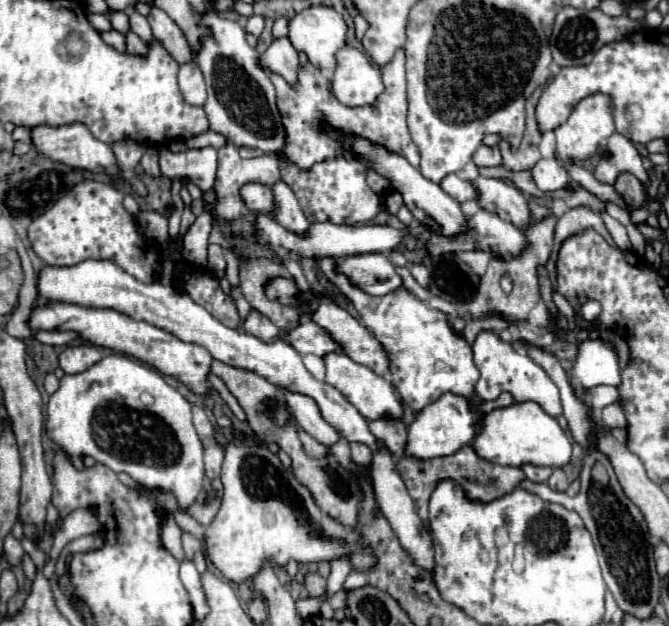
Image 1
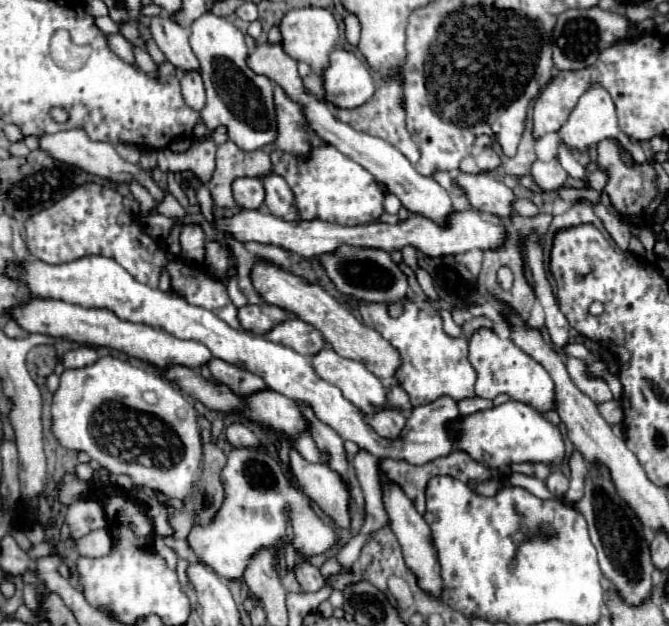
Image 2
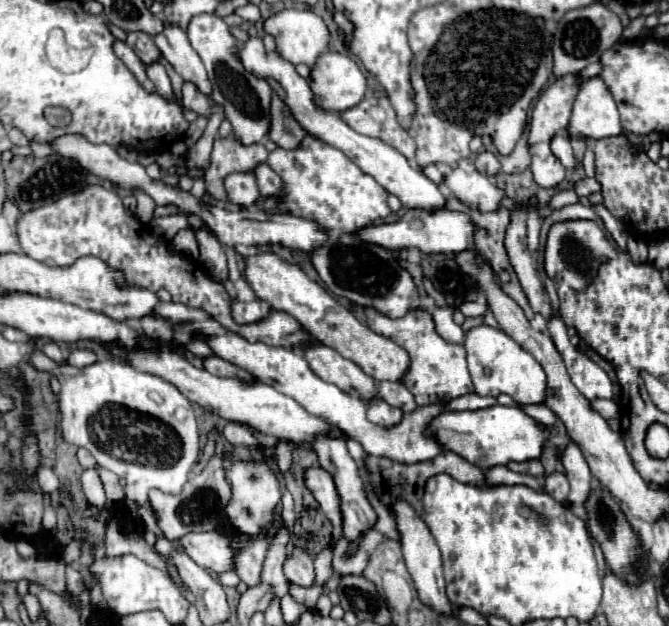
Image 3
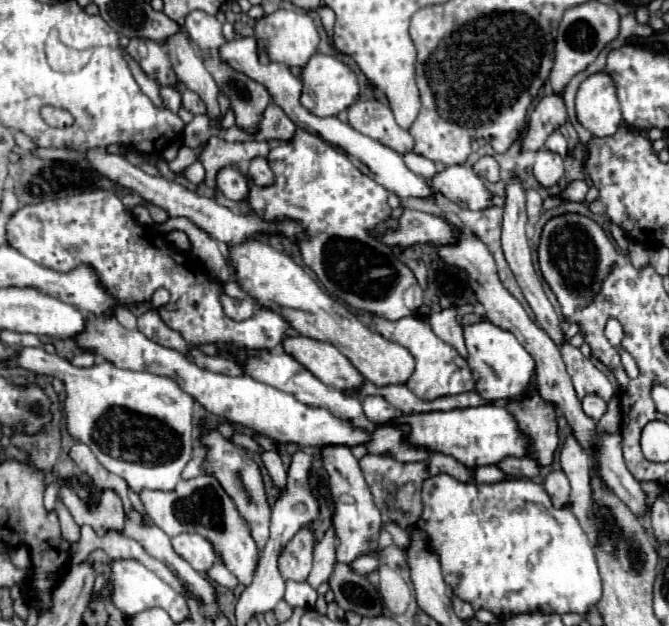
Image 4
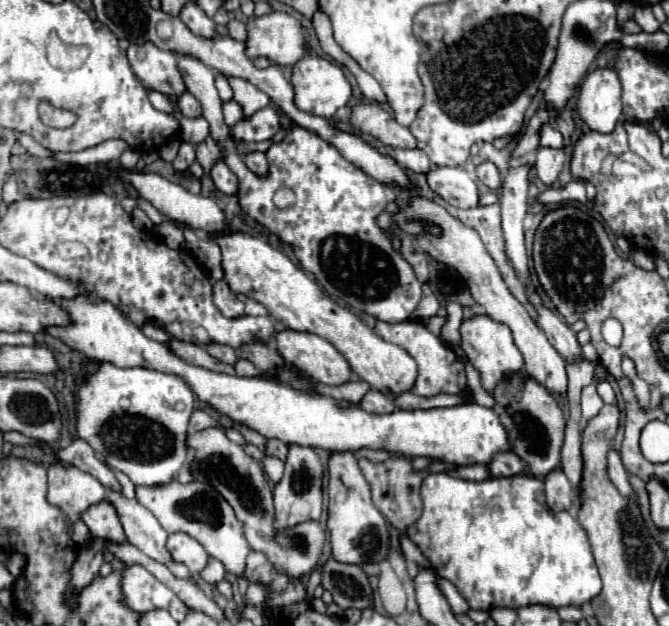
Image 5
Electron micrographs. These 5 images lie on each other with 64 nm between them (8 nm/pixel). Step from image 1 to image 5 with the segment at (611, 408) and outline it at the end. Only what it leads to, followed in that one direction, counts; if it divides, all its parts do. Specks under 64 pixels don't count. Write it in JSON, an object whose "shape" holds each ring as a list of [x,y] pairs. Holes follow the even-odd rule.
{"shape":[[[590,384],[588,388],[584,388],[580,404],[582,404],[582,416],[584,416],[586,420],[594,418],[594,416],[600,412],[600,408],[604,406],[604,402],[600,400],[600,396],[598,396],[598,392],[596,392],[596,386],[594,386],[594,384]]]}

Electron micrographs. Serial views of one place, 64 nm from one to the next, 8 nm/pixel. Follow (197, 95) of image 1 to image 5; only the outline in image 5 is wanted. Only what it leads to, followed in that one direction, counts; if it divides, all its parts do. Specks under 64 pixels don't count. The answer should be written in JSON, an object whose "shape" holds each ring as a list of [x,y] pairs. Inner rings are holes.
{"shape":[[[186,92],[186,94],[178,100],[178,110],[180,110],[182,116],[186,116],[186,118],[198,118],[198,116],[202,114],[202,108],[200,108],[198,100],[196,100],[190,92]]]}

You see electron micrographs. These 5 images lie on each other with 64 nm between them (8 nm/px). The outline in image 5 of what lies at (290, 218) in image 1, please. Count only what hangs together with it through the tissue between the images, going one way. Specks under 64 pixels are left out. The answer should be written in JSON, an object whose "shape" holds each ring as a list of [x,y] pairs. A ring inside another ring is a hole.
{"shape":[[[248,152],[244,156],[244,164],[256,174],[266,174],[268,172],[268,162],[266,162],[266,156],[262,152]]]}

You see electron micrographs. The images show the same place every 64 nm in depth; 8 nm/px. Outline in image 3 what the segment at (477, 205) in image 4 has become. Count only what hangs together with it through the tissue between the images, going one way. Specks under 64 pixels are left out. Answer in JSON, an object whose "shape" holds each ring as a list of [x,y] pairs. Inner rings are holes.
{"shape":[[[458,166],[444,176],[440,188],[448,188],[464,206],[480,212],[498,210],[498,204],[504,198],[504,192],[496,188],[488,176],[480,172],[464,172]]]}

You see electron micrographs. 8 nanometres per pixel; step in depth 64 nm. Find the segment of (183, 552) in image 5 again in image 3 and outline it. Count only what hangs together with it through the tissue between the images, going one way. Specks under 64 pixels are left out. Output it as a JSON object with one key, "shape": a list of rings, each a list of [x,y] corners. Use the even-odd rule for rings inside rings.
{"shape":[[[206,532],[206,534],[184,534],[182,538],[176,540],[182,550],[200,566],[206,570],[224,572],[232,570],[232,548],[230,548],[230,538],[224,536],[222,532]]]}

